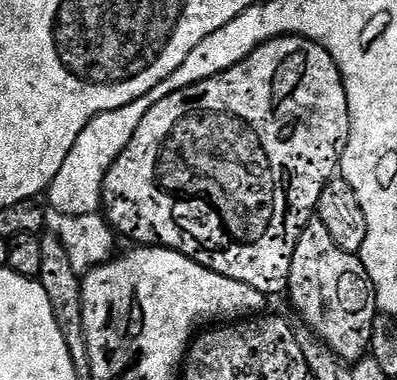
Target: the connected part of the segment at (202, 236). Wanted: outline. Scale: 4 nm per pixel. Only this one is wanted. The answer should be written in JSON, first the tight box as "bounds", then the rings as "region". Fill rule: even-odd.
{"bounds":[103,34,350,298],"region":[[[294,34],[277,36],[265,42],[260,48],[255,48],[253,54],[246,56],[237,66],[211,78],[205,78],[196,84],[190,84],[188,88],[177,90],[161,98],[161,102],[151,107],[145,114],[145,118],[141,118],[141,124],[129,138],[129,144],[125,146],[125,150],[115,159],[115,165],[107,171],[107,177],[103,183],[106,220],[116,233],[124,232],[129,239],[136,240],[134,242],[136,245],[171,248],[174,252],[198,261],[201,266],[212,268],[214,272],[225,278],[245,282],[253,286],[253,290],[262,292],[268,298],[274,298],[278,292],[288,291],[291,255],[301,238],[304,226],[311,223],[313,213],[318,209],[319,199],[325,186],[336,175],[339,158],[343,145],[347,143],[350,129],[349,102],[345,94],[343,75],[339,72],[335,59],[317,42],[306,40],[304,36]],[[197,92],[215,92],[215,94],[205,96],[205,100],[199,102],[201,108],[195,108]]]}

